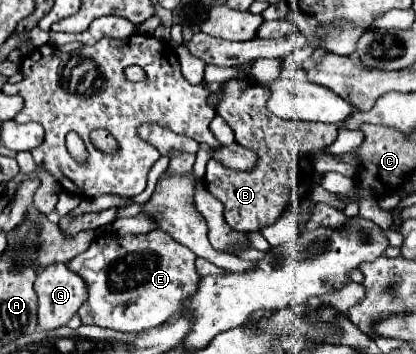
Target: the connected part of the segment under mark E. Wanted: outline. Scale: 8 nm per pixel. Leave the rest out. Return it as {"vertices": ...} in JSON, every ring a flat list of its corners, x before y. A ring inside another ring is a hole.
{"vertices":[[161,229,149,231,145,235,95,237,87,251,69,261,69,269,85,277,87,283,87,301,79,307,81,321,85,325,99,325,115,331,145,331,165,323,169,317,179,315,183,311,183,303,197,293,201,275,197,273,195,261,197,255,193,251,187,251,185,245,181,245]]}

